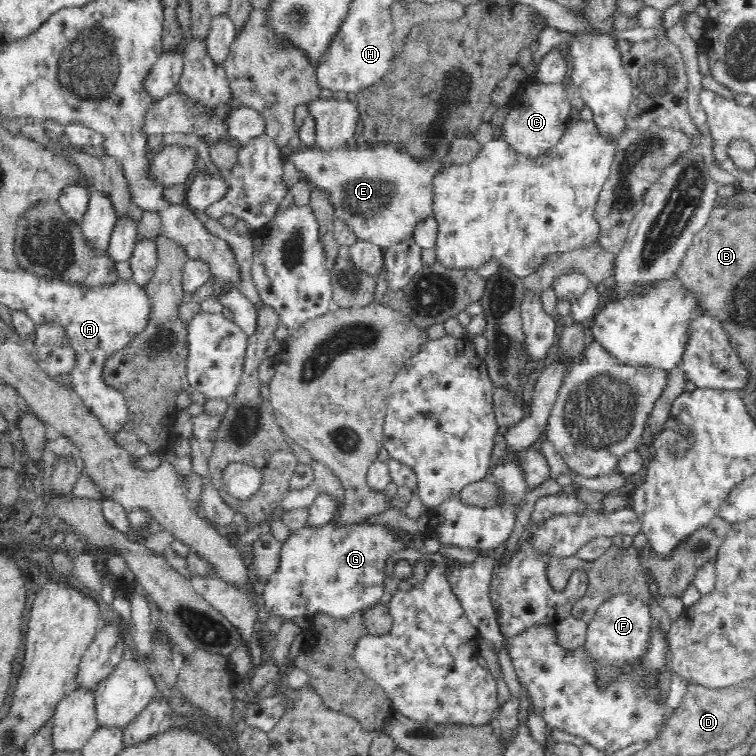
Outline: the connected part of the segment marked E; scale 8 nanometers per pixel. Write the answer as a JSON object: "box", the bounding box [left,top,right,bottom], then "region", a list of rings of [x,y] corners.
{"box":[285,140,444,250],"region":[[[389,140],[382,144],[367,144],[348,148],[347,145],[323,151],[318,148],[300,148],[297,151],[285,152],[285,159],[300,170],[301,178],[309,186],[318,186],[324,190],[334,206],[335,218],[346,223],[360,241],[381,246],[382,250],[393,244],[398,244],[406,238],[411,238],[416,225],[422,220],[433,216],[435,191],[433,182],[436,175],[442,174],[444,168],[436,158],[416,160],[408,154],[400,152],[400,148]]]}

